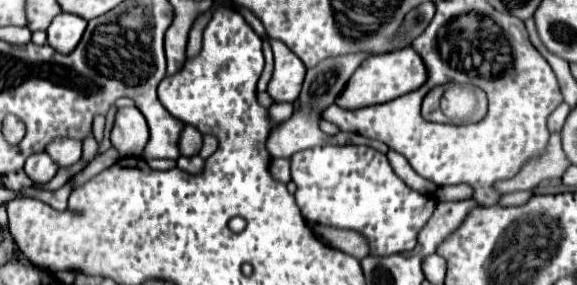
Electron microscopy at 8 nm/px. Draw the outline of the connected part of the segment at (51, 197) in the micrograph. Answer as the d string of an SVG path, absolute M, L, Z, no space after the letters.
M69 179L63 187L57 191L45 191L34 189L34 187L28 187L21 189L19 193L28 196L37 198L56 210L65 211L68 206L68 198L72 192L73 179Z

